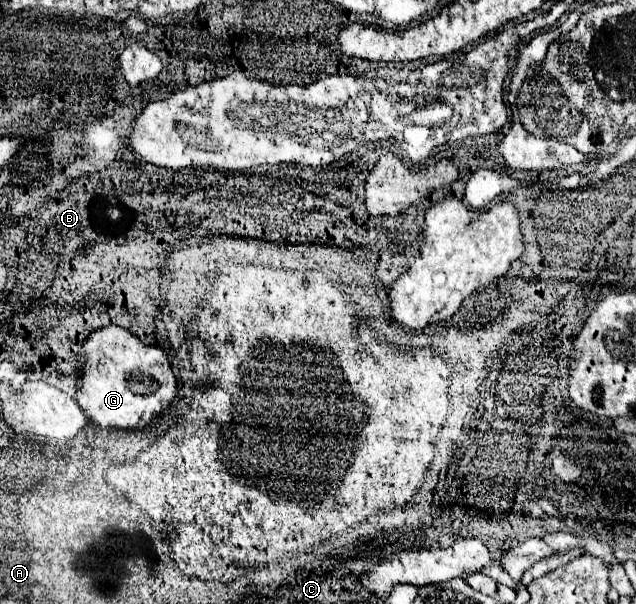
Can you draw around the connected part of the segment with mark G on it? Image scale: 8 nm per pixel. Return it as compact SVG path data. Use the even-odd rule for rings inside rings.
M119 325L95 329L85 339L83 357L85 367L81 371L77 403L99 427L139 429L163 413L177 395L177 379L171 375L173 371L163 349L141 343L131 331Z

